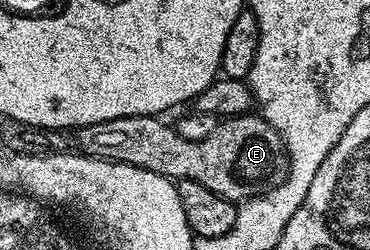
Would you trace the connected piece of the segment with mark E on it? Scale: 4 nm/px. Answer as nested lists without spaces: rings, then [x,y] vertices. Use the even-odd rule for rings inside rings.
[[[259,115],[223,118],[216,124],[211,135],[206,135],[206,139],[197,141],[182,139],[176,128],[169,122],[167,125],[159,116],[110,119],[106,123],[94,123],[77,129],[74,137],[76,137],[75,148],[86,157],[114,161],[118,165],[142,167],[146,171],[154,171],[154,175],[170,177],[176,183],[182,181],[202,183],[202,187],[214,191],[214,195],[233,203],[243,203],[249,197],[256,197],[259,193],[280,185],[288,174],[288,152],[284,150],[282,139],[278,131],[274,131],[274,127],[270,127],[270,123],[266,123]]]

